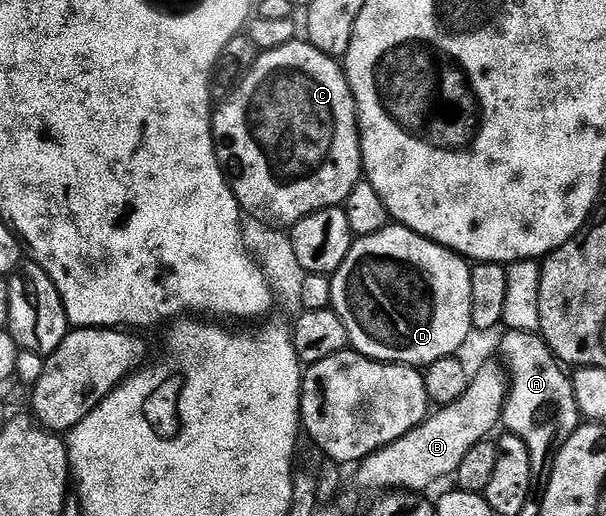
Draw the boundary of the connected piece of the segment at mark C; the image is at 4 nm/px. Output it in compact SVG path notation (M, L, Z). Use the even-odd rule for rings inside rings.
M293 40L285 46L263 51L260 59L254 64L250 76L246 76L246 80L242 80L239 88L231 91L229 98L232 99L221 110L219 107L215 111L212 132L216 139L216 157L220 159L220 165L224 167L227 177L230 179L234 196L240 201L241 211L248 211L269 223L291 228L314 212L325 210L331 206L343 207L344 201L350 196L352 189L362 181L364 157L360 147L360 120L356 117L356 101L348 83L348 76L344 73L343 65L337 59L326 56L307 40Z

